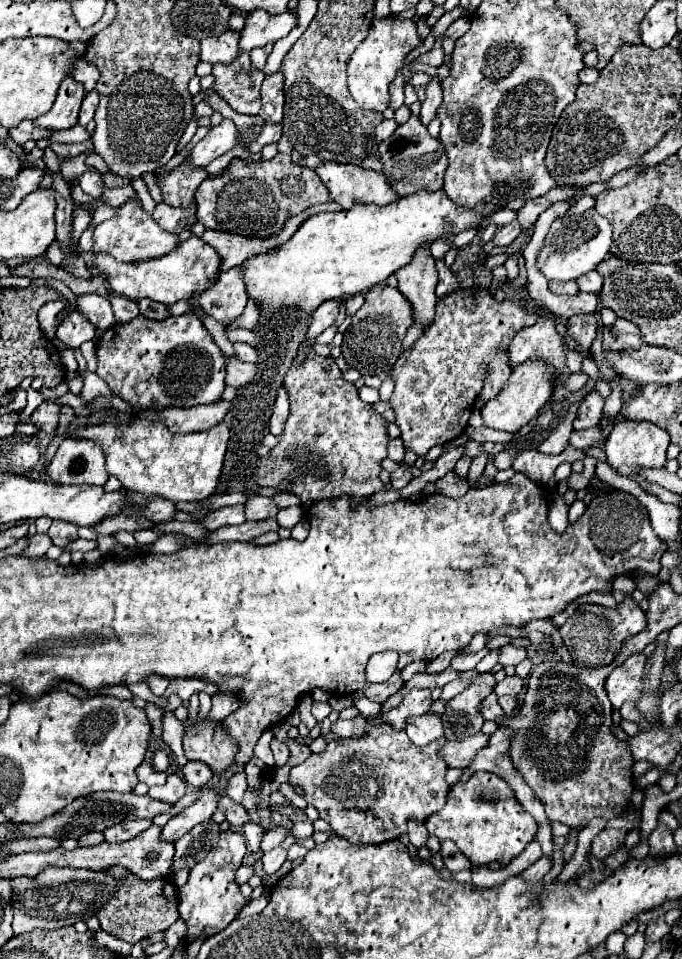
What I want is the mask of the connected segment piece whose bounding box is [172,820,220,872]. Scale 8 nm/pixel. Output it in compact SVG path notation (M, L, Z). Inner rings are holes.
M212 820L194 826L186 836L182 836L178 844L174 844L176 854L172 858L172 868L174 868L172 872L182 868L194 868L198 862L206 858L206 854L212 848L216 848L218 838L220 838L220 828L218 824L212 824Z

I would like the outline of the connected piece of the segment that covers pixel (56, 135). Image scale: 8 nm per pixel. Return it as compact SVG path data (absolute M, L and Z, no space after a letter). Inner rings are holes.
M76 124L68 130L60 130L60 132L52 132L50 136L50 142L86 142L90 136L86 132L84 126Z

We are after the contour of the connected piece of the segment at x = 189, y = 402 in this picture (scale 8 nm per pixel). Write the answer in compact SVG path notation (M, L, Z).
M138 314L132 322L114 324L98 340L96 356L96 374L114 394L122 396L136 414L172 406L190 408L212 404L222 398L226 388L224 354L196 314L168 316L162 322Z

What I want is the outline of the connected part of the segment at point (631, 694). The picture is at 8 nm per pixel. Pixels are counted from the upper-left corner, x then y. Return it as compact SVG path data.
M644 654L630 656L622 666L618 666L606 680L606 692L614 708L620 708L626 700L638 700L642 694L642 666L646 662Z

